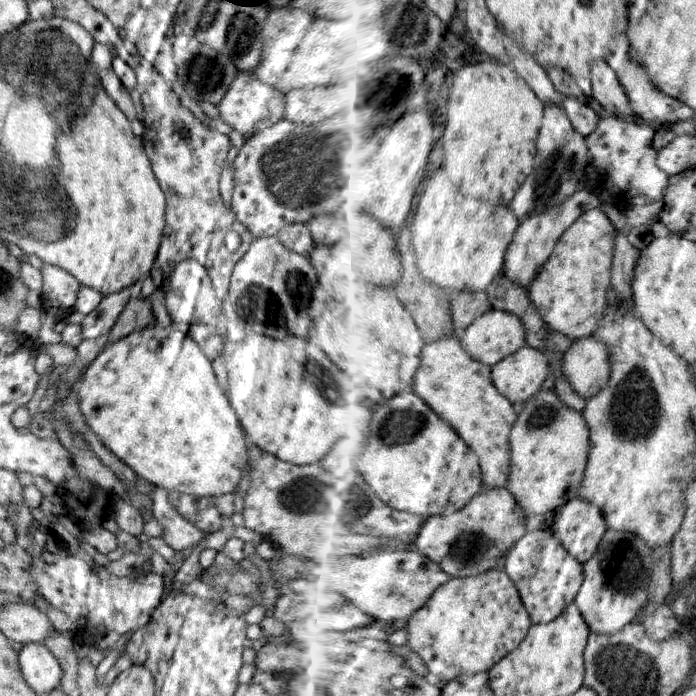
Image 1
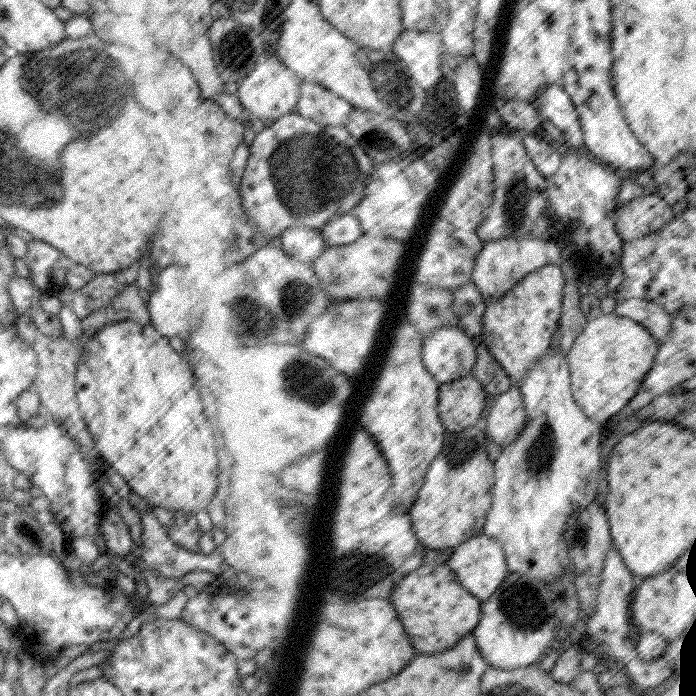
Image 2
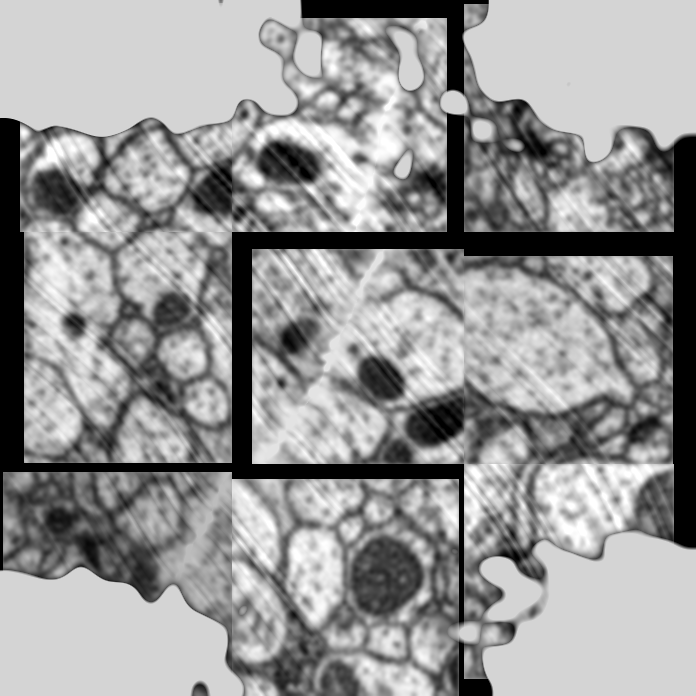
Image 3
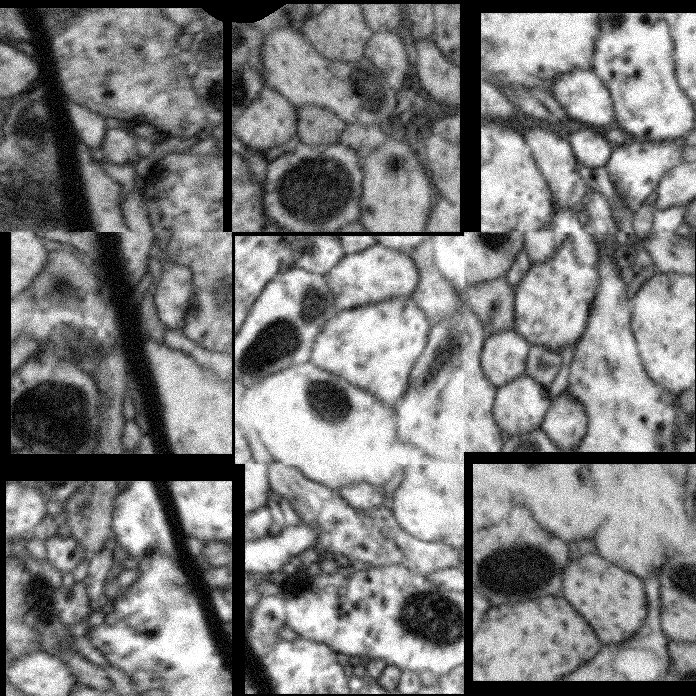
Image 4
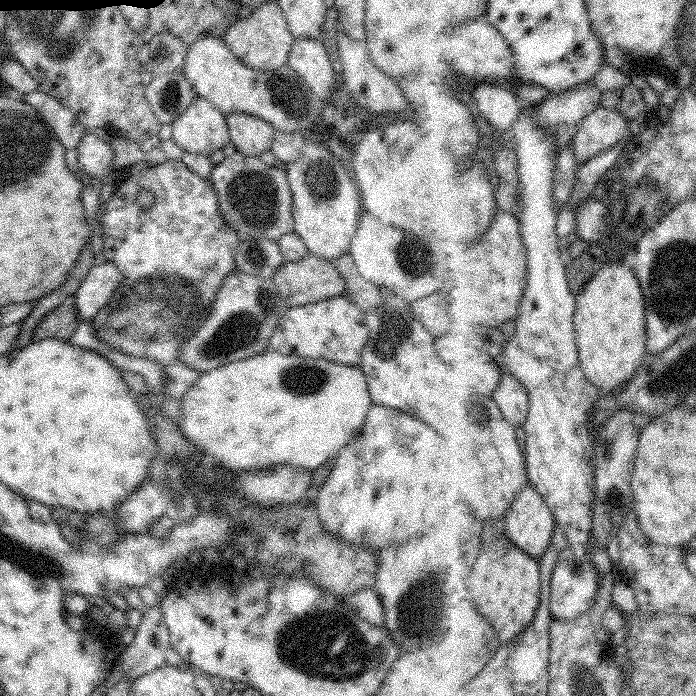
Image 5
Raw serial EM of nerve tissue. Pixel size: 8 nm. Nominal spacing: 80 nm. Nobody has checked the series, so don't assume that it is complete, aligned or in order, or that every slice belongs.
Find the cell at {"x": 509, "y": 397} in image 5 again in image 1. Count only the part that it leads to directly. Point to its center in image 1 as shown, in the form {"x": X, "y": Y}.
{"x": 586, "y": 361}

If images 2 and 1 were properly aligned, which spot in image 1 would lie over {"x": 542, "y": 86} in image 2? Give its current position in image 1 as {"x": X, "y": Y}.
{"x": 580, "y": 48}

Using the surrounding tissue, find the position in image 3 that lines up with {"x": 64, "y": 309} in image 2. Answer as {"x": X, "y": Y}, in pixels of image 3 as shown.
{"x": 636, "y": 409}

